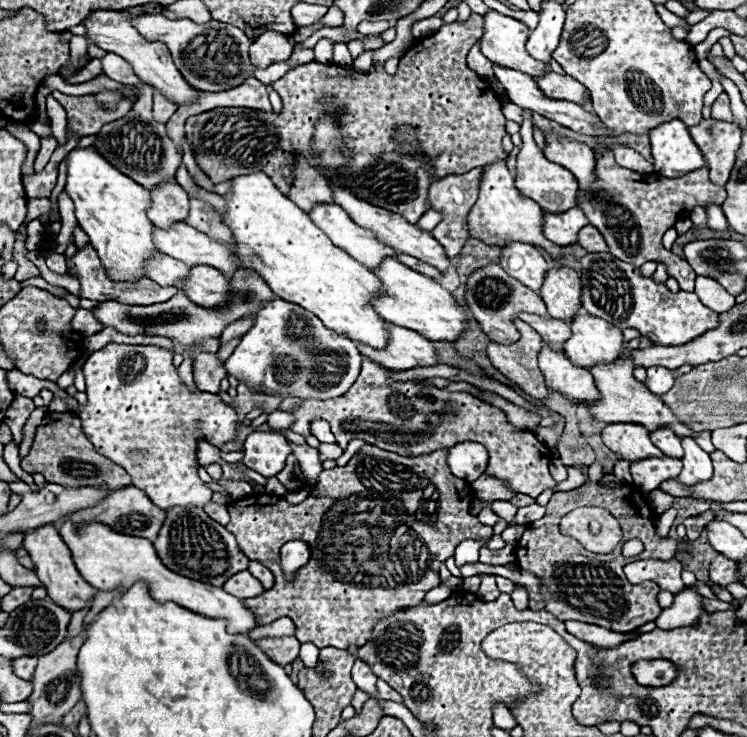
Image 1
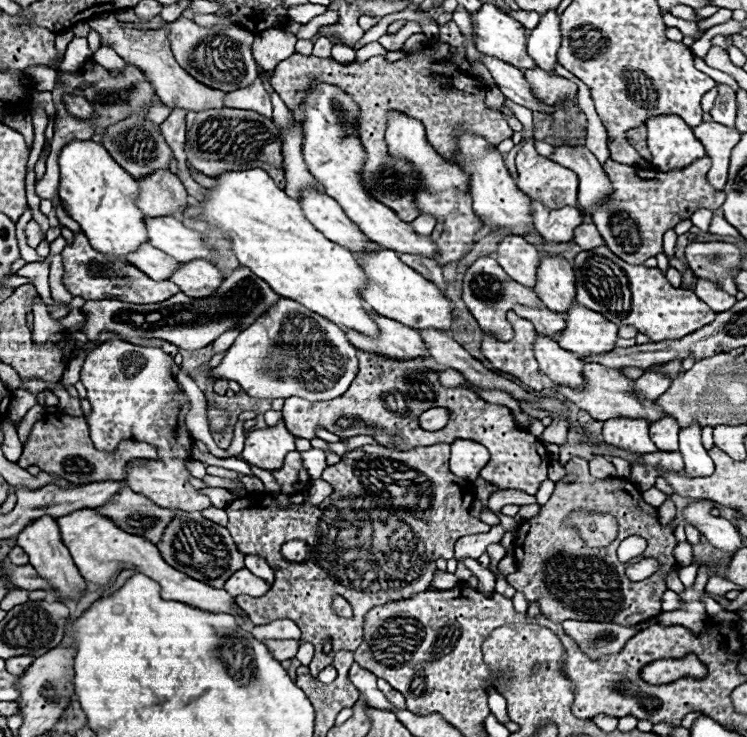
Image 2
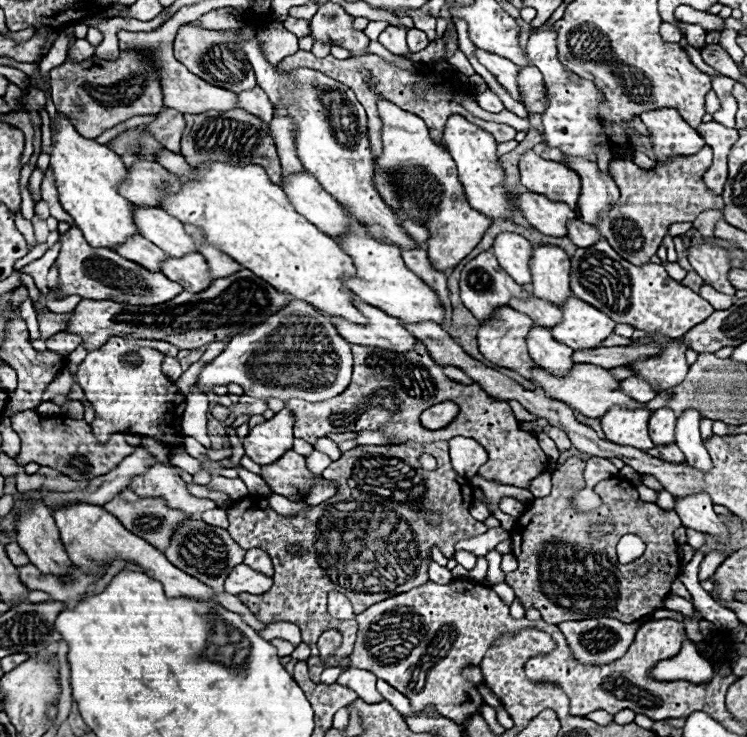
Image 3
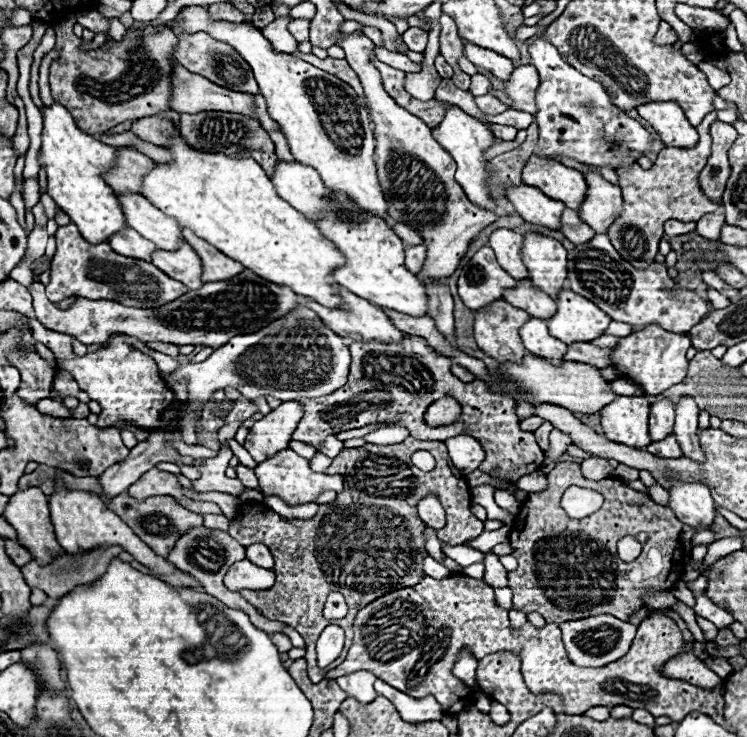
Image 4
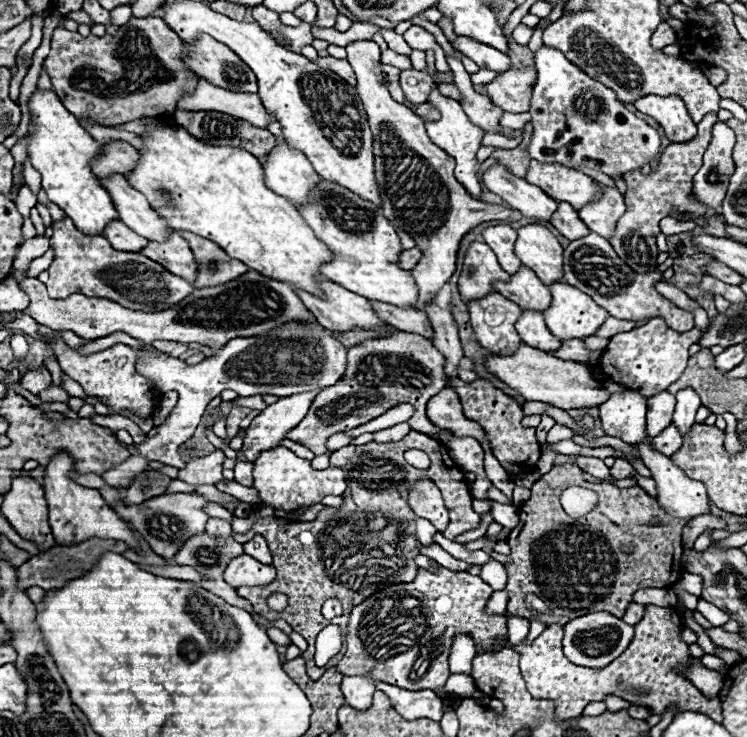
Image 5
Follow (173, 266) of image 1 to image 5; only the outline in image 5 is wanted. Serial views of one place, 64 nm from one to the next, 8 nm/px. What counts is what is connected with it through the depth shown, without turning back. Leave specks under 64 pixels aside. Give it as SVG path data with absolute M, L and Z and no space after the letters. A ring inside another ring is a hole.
M112 220L106 226L104 238L110 242L112 248L124 252L140 252L140 246L144 246L146 242L146 238L140 238L136 232L128 230L128 226L124 226L120 220Z

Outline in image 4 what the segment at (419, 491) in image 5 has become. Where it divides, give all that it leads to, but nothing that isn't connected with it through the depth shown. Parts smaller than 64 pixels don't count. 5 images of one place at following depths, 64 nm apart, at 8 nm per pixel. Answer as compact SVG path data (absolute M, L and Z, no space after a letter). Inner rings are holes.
M428 494L424 498L420 498L420 502L416 504L416 510L418 510L418 516L422 518L424 524L440 530L444 528L446 524L446 512L442 508L442 504L438 502L438 496L436 494Z

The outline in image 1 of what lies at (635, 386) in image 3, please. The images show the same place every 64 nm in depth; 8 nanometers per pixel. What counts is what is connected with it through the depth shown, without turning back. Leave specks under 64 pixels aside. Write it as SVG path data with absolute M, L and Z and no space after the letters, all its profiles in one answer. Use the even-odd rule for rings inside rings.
M656 366L656 368L648 368L646 370L648 376L644 380L644 386L656 394L656 396L662 396L664 392L668 392L674 384L674 376L672 376L672 370L664 368L664 366Z

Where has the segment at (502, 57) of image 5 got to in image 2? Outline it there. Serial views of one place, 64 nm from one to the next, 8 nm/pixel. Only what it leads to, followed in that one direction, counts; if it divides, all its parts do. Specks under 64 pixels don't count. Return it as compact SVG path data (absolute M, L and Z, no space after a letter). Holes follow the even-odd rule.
M484 56L482 60L484 60L486 68L490 70L492 78L496 80L496 86L502 90L502 94L506 98L510 98L512 102L516 102L520 106L526 106L530 110L538 110L538 112L554 110L554 106L544 106L532 96L532 92L528 88L528 82L524 80L522 70L518 70L516 66L508 64L508 62L492 58L492 56Z

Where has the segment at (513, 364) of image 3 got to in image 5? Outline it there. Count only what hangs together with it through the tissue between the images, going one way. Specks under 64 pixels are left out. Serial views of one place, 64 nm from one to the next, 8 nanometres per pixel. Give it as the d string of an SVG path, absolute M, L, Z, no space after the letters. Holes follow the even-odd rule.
M490 292L484 298L468 302L470 324L478 336L482 348L494 354L512 354L520 344L520 336L514 330L520 306L498 292Z

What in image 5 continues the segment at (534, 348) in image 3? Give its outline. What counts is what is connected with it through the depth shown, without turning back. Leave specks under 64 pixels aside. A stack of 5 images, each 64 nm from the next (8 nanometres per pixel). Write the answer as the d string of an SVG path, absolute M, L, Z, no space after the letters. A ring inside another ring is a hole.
M522 310L516 322L516 330L528 346L536 346L538 350L552 352L560 346L560 340L554 334L550 334L550 330L544 324L542 312L538 310Z

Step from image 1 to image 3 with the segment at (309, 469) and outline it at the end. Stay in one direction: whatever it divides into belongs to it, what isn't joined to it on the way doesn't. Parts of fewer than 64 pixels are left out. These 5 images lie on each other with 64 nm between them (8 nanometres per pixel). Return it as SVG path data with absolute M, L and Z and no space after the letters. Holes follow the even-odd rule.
M314 450L310 456L306 456L306 462L308 462L308 468L310 468L314 474L322 474L332 460L330 460L326 454Z

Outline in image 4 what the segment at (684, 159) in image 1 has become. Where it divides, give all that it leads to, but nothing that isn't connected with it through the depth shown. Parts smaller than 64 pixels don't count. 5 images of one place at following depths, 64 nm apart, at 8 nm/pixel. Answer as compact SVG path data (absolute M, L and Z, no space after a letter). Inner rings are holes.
M646 102L636 108L648 120L666 146L694 146L698 142L696 128L688 122L678 102Z

